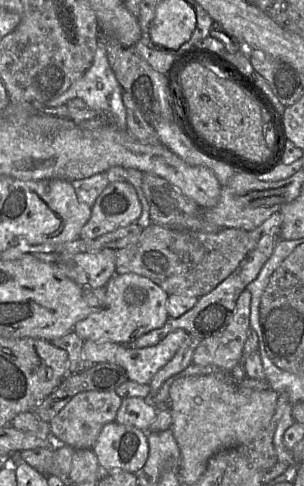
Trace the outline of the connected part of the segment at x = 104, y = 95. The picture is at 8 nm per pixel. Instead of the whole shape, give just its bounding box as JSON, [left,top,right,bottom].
[31,29,127,130]

